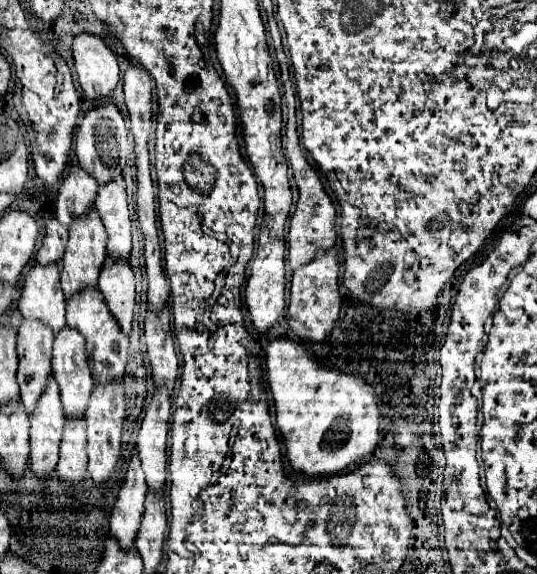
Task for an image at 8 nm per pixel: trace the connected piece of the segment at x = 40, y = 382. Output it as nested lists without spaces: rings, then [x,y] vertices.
[[[21,323],[17,333],[17,355],[19,371],[17,381],[21,387],[21,401],[29,417],[33,417],[37,401],[47,389],[51,377],[51,347],[53,333],[43,323]]]

